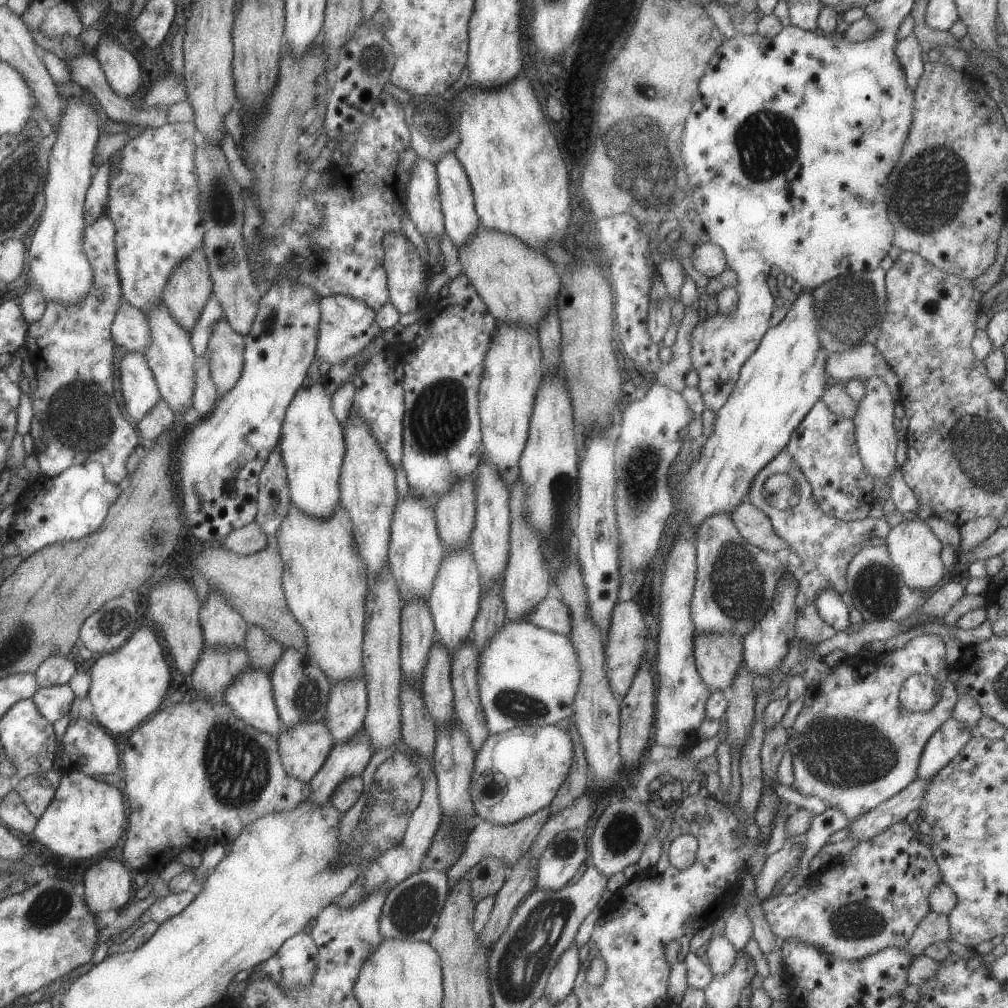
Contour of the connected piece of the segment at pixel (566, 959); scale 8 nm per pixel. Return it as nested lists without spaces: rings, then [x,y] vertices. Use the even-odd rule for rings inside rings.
[[[571,942],[571,946],[565,952],[561,952],[559,960],[551,968],[546,980],[544,994],[547,994],[552,1004],[561,1000],[569,990],[572,990],[579,964],[575,942]]]

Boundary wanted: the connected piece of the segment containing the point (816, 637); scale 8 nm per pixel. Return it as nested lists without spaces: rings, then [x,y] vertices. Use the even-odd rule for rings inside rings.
[[[800,602],[799,612],[796,612],[795,634],[796,638],[803,638],[805,642],[818,642],[830,639],[836,630],[831,628],[823,618],[817,614],[813,603],[802,605]]]

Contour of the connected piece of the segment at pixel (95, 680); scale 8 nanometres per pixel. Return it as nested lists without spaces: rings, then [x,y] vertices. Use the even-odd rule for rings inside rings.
[[[139,627],[125,644],[92,661],[91,684],[87,690],[87,697],[96,722],[115,734],[134,730],[157,708],[161,710],[166,697],[165,692],[171,682],[169,674],[171,672],[165,662],[165,654],[159,646],[155,632],[149,627]]]

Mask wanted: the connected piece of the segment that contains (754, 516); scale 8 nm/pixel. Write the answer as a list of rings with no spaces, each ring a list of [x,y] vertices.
[[[743,498],[729,514],[741,538],[749,544],[770,553],[787,548],[785,541],[773,532],[769,519],[747,498]]]

